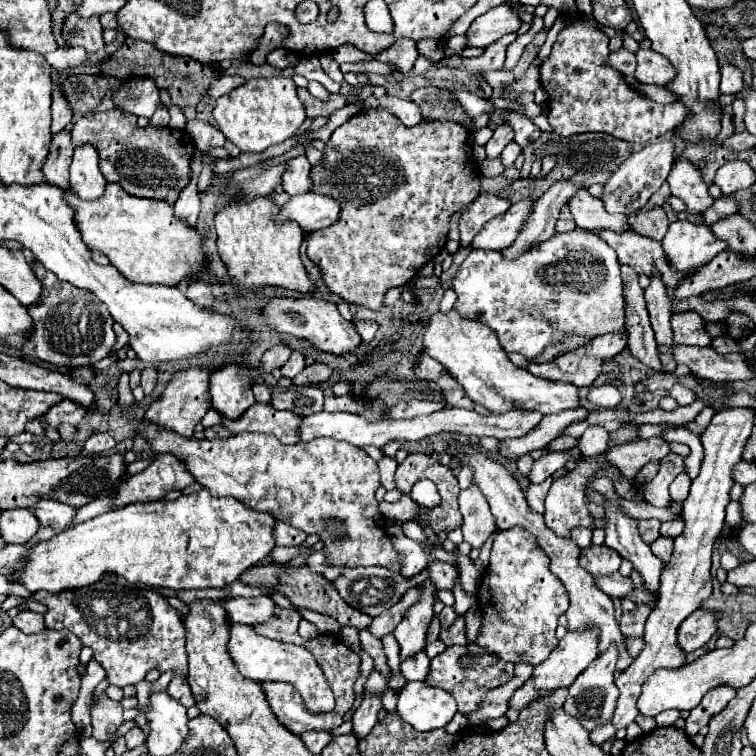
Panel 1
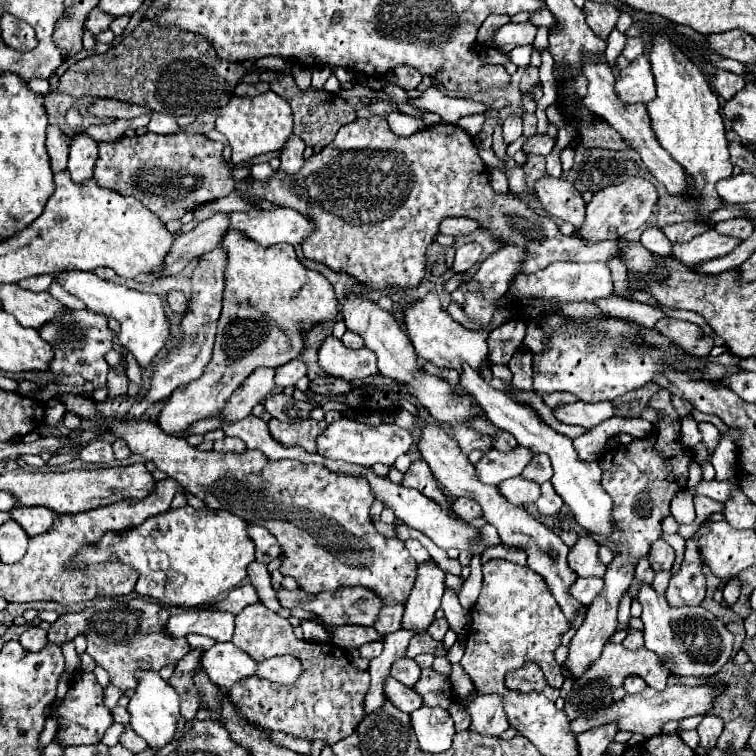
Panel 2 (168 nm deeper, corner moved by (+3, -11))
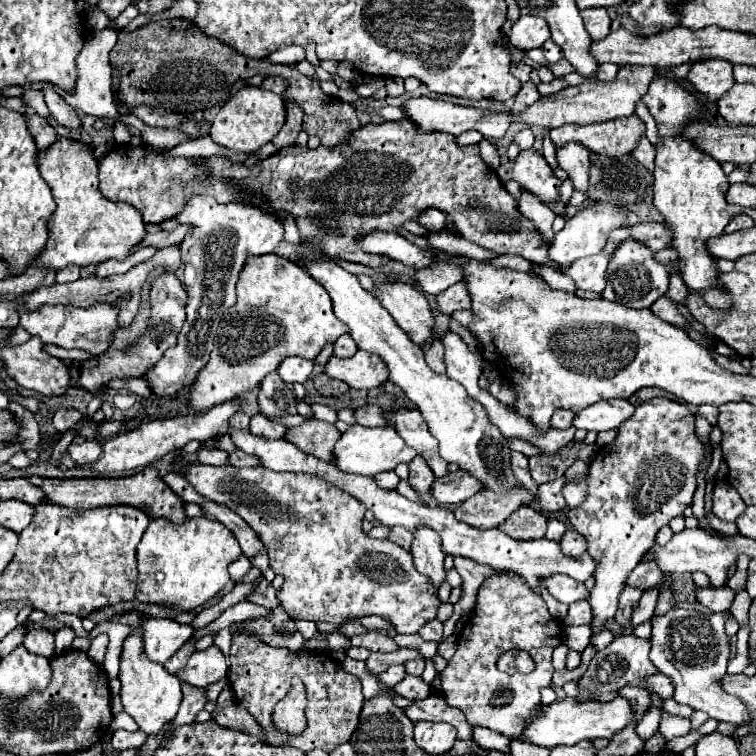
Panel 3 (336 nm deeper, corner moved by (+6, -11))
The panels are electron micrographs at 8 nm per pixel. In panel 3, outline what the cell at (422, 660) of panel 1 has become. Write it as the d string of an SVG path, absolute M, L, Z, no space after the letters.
M392 666L392 668L388 668L388 670L384 670L378 678L380 678L380 682L384 682L386 686L394 686L394 684L398 684L402 678L406 676L406 670L404 670L404 666Z

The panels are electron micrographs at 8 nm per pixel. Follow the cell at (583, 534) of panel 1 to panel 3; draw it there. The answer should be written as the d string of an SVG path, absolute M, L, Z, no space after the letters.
M550 518L550 520L548 520L548 528L546 528L546 538L548 538L548 540L556 540L556 542L558 542L564 532L566 532L564 522L560 522L560 520L556 520L556 518Z

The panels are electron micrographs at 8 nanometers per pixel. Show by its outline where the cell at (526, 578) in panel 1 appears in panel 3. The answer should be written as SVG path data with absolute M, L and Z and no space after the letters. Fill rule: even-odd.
M500 570L500 574L488 578L478 592L476 608L472 610L468 624L464 624L464 628L458 636L458 648L456 648L452 660L448 662L448 668L442 672L442 678L440 678L442 680L442 696L448 706L460 708L464 712L470 726L490 728L490 730L496 730L510 738L512 736L516 738L522 734L528 720L540 706L540 688L552 684L552 672L554 672L552 652L558 644L562 644L562 626L548 614L548 608L546 608L546 602L542 600L542 596L538 596L518 574ZM512 648L518 648L518 650L524 650L530 654L530 658L536 664L536 668L530 674L504 674L496 668L496 660Z

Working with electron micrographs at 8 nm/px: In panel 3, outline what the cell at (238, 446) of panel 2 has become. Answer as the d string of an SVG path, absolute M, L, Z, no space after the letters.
M232 452L230 454L230 464L236 468L244 468L244 466L260 466L260 460L256 460L256 456L248 456L246 452Z

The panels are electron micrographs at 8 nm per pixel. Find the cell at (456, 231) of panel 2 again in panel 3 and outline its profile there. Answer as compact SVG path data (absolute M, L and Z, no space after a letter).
M430 208L428 212L424 212L424 216L420 216L418 224L424 226L428 232L440 232L446 226L446 216L444 212L436 212L436 208Z

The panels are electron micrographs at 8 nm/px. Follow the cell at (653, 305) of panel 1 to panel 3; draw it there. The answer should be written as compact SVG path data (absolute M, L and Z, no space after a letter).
M652 398L652 400L644 402L644 404L640 404L640 406L636 408L636 412L618 428L616 440L614 440L610 446L606 446L602 452L604 452L604 454L598 454L598 456L594 458L594 462L590 464L590 470L588 470L588 496L584 498L584 504L580 504L580 508L568 510L568 520L570 520L570 524L586 538L586 542L588 542L588 554L598 562L596 586L594 586L594 590L592 590L592 594L590 594L590 600L588 600L590 606L592 606L592 612L594 612L594 620L592 620L592 626L590 626L594 634L600 632L602 624L604 624L608 618L614 618L614 614L616 614L616 610L618 610L618 594L624 590L624 580L626 580L628 574L636 568L636 564L640 562L640 558L644 556L644 552L654 544L656 532L658 532L662 526L666 526L672 518L682 516L684 510L692 504L692 496L694 496L694 492L696 492L696 488L698 488L696 476L698 476L698 472L702 470L702 460L704 460L706 454L712 454L712 450L706 448L706 446L702 444L702 440L700 440L700 438L696 436L696 432L694 432L694 414L692 414L684 404L674 402L674 400L670 400L670 398Z

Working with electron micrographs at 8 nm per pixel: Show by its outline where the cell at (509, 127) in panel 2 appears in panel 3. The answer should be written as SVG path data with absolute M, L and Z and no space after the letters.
M528 80L526 84L522 84L518 96L514 98L514 108L512 108L512 112L522 112L522 110L528 108L530 104L534 104L538 98L540 98L540 94L538 94L536 84Z

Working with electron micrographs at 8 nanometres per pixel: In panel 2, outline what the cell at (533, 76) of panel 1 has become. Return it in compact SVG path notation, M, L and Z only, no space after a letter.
M485 114L468 115L462 117L457 125L473 137L482 130L485 119Z

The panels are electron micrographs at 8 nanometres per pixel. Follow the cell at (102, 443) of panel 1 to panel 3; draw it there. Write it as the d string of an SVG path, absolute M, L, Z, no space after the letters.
M86 440L86 442L80 442L80 444L68 446L68 456L78 464L94 462L100 454L102 454L102 444L98 440Z

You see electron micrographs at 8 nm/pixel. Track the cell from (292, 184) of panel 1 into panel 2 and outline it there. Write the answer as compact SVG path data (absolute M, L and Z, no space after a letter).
M291 134L291 138L287 140L287 144L283 146L281 150L281 172L285 174L295 174L299 172L299 168L305 164L303 160L303 150L305 150L305 144L299 136Z

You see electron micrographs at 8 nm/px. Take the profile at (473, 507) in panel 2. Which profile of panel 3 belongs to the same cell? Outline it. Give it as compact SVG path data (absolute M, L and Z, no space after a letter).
M512 488L504 494L494 492L478 492L476 496L462 502L454 516L460 522L466 522L474 528L498 528L514 510L518 510L522 504L530 504L532 494L526 488Z

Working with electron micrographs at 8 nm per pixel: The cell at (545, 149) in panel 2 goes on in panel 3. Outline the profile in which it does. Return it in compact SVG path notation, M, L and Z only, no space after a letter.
M570 142L562 148L556 150L560 168L568 172L568 176L572 178L574 190L580 190L584 194L588 194L588 170L590 170L590 152L576 142Z

